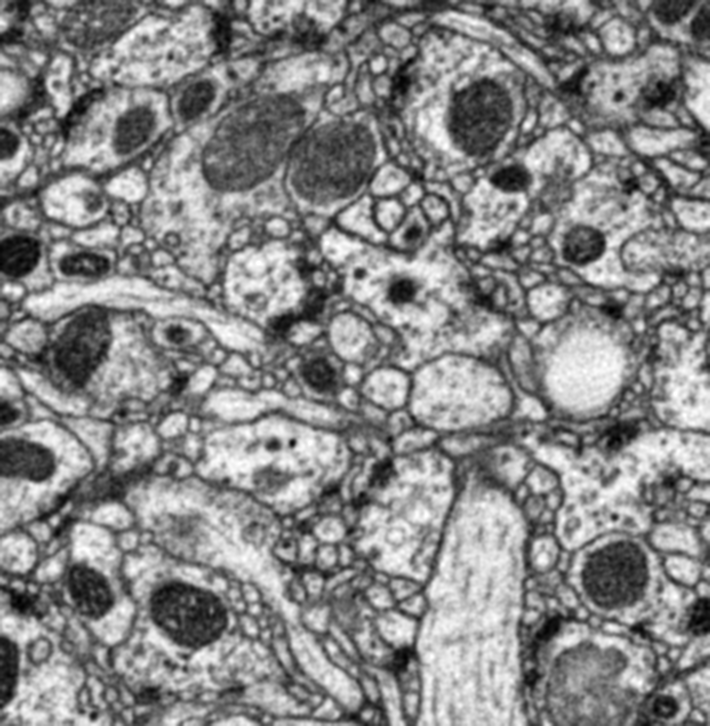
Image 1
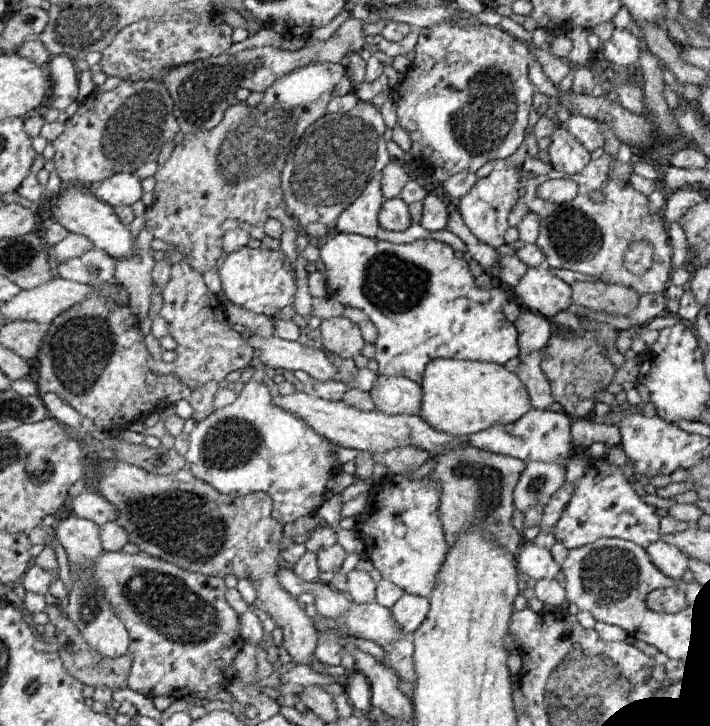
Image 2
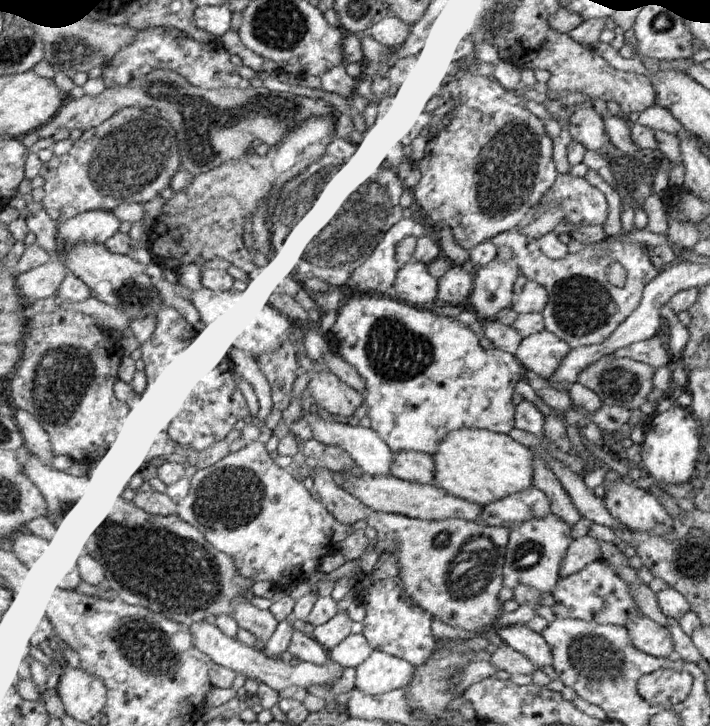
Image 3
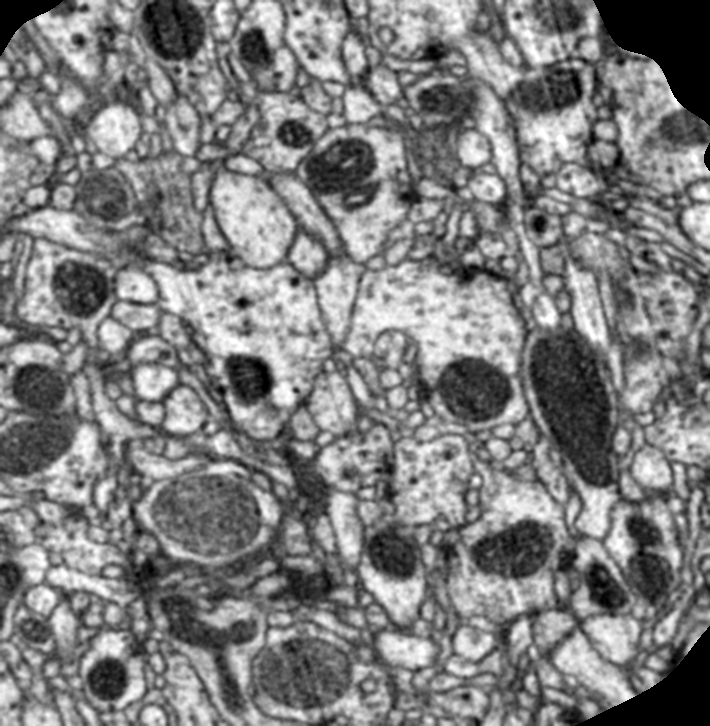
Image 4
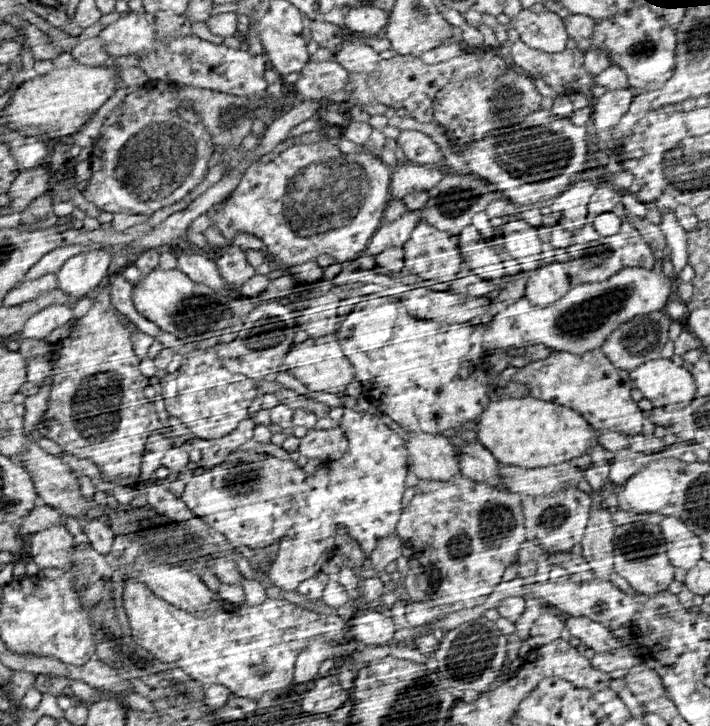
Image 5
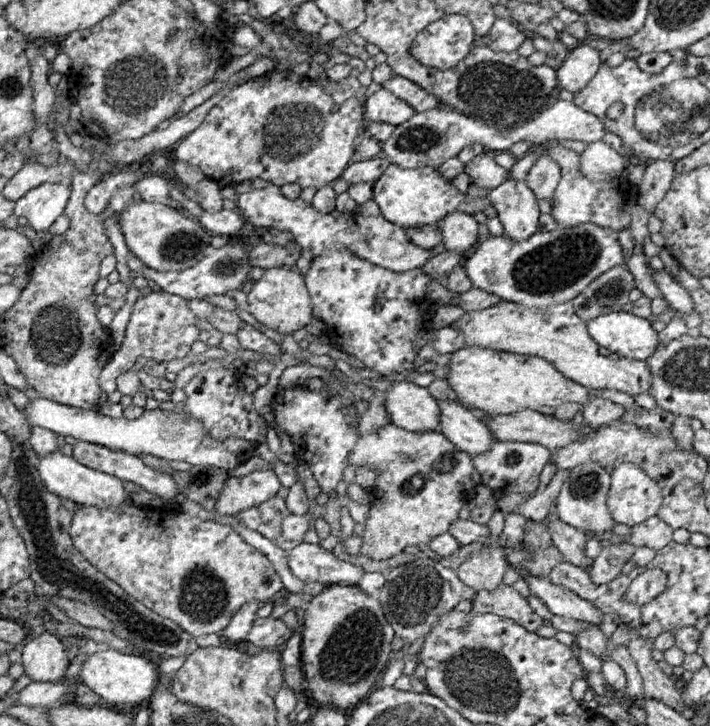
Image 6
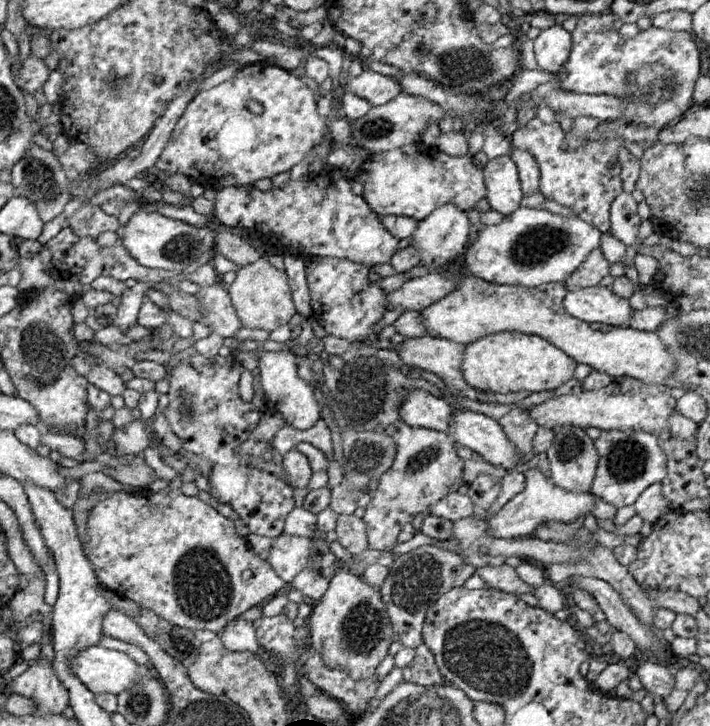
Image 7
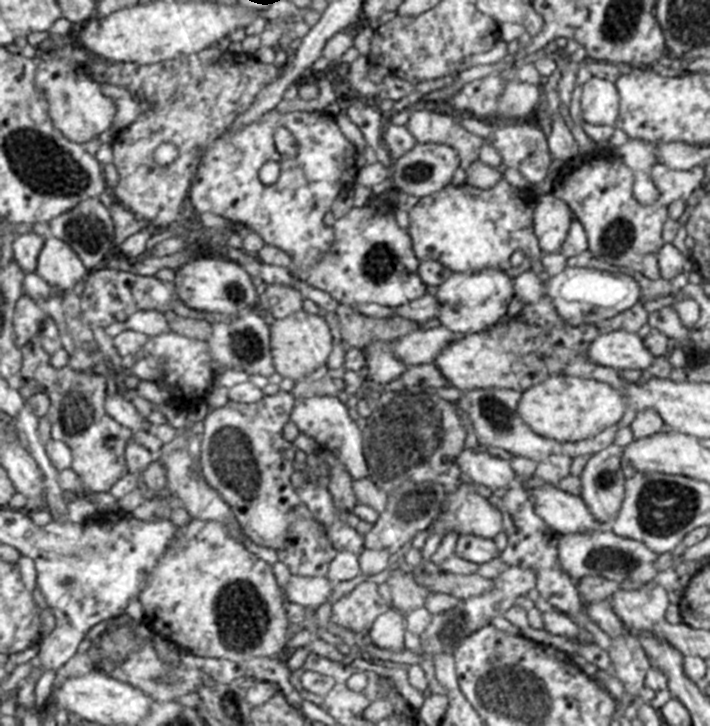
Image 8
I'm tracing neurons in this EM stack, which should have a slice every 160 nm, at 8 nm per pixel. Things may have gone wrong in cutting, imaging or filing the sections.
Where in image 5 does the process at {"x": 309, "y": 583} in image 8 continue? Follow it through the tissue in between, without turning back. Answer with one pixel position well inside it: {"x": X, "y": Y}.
{"x": 370, "y": 628}

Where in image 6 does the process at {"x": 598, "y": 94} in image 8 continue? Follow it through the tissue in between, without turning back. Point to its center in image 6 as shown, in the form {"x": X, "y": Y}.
{"x": 579, "y": 66}

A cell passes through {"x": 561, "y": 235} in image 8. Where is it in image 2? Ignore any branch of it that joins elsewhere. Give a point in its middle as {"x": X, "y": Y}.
{"x": 538, "y": 290}

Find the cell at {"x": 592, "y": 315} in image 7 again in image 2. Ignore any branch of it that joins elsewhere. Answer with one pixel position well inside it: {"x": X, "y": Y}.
{"x": 673, "y": 372}

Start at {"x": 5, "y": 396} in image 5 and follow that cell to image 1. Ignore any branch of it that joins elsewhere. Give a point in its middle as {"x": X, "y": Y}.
{"x": 31, "y": 337}

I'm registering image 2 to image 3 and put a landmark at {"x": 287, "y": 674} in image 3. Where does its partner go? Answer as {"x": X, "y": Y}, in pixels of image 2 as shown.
{"x": 309, "y": 621}

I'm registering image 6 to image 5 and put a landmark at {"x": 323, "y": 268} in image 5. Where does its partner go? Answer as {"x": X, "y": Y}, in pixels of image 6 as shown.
{"x": 291, "y": 201}

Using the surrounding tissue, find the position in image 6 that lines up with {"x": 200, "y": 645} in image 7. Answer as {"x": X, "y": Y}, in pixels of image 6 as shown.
{"x": 194, "y": 648}

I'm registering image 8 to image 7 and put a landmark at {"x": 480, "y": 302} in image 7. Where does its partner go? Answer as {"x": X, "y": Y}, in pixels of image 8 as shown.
{"x": 520, "y": 347}

